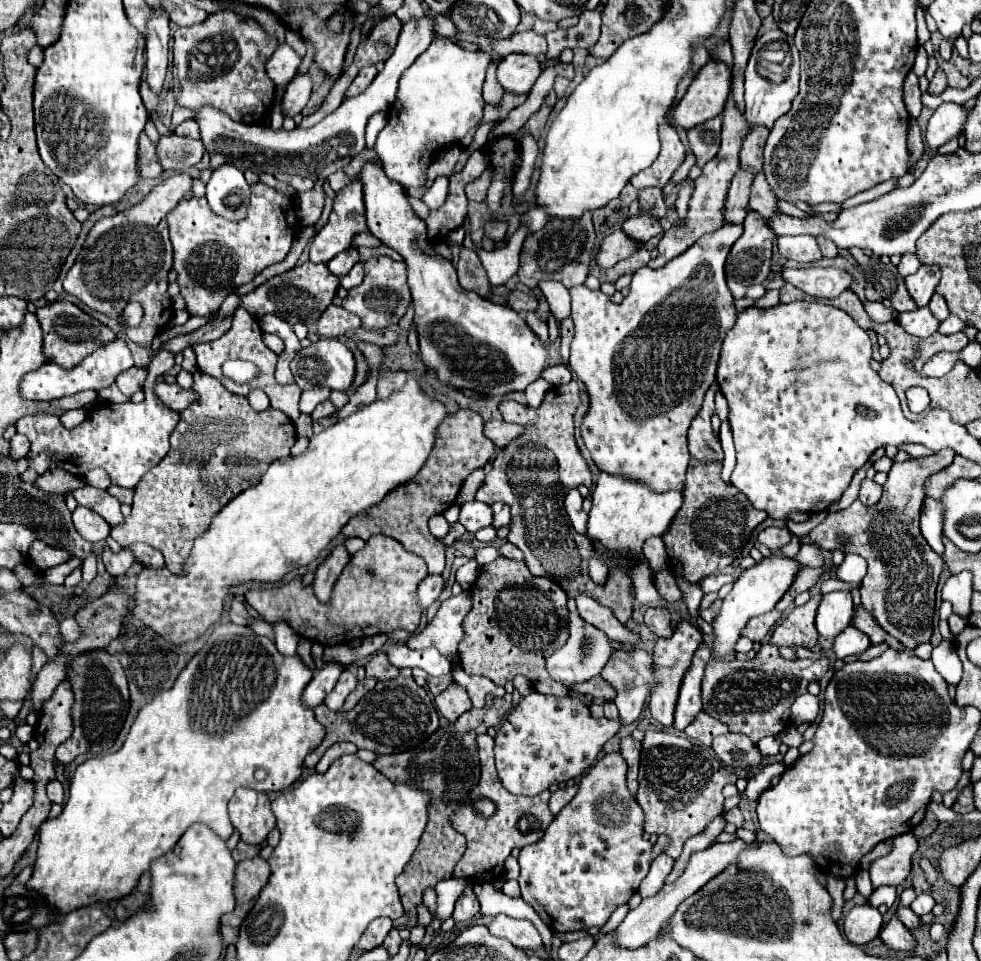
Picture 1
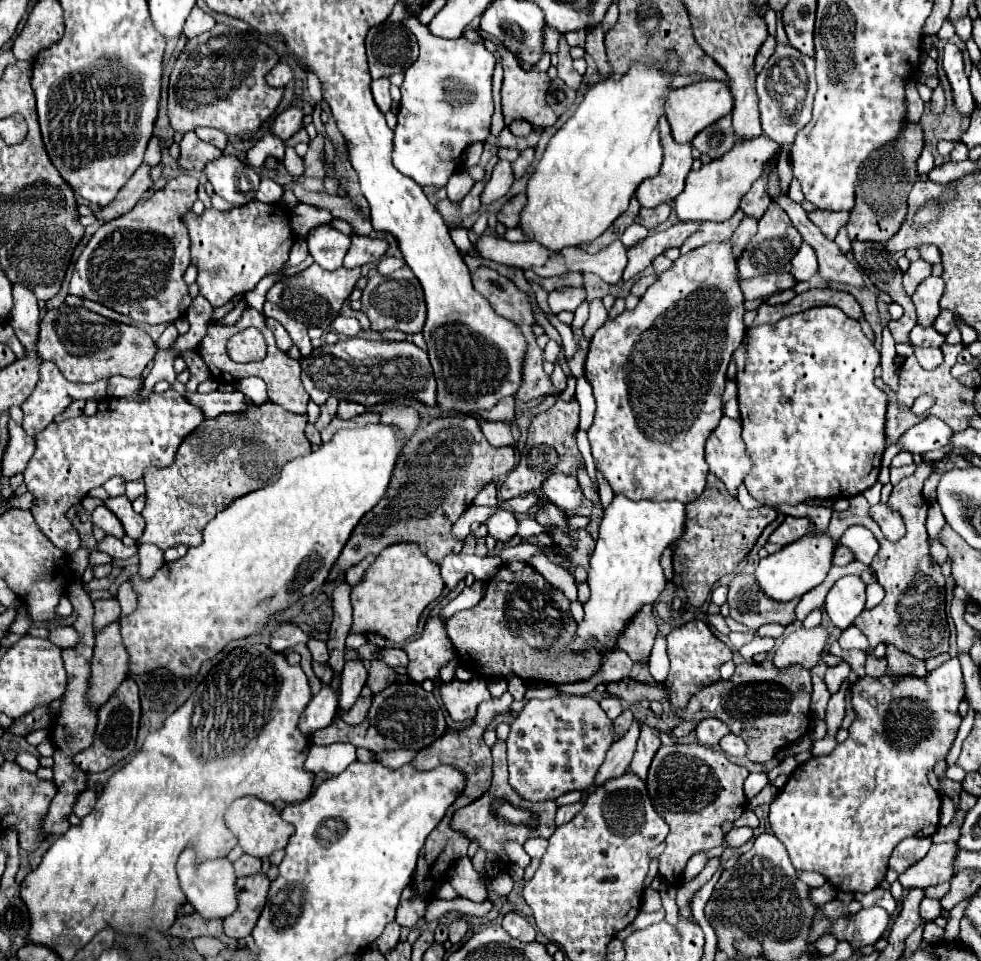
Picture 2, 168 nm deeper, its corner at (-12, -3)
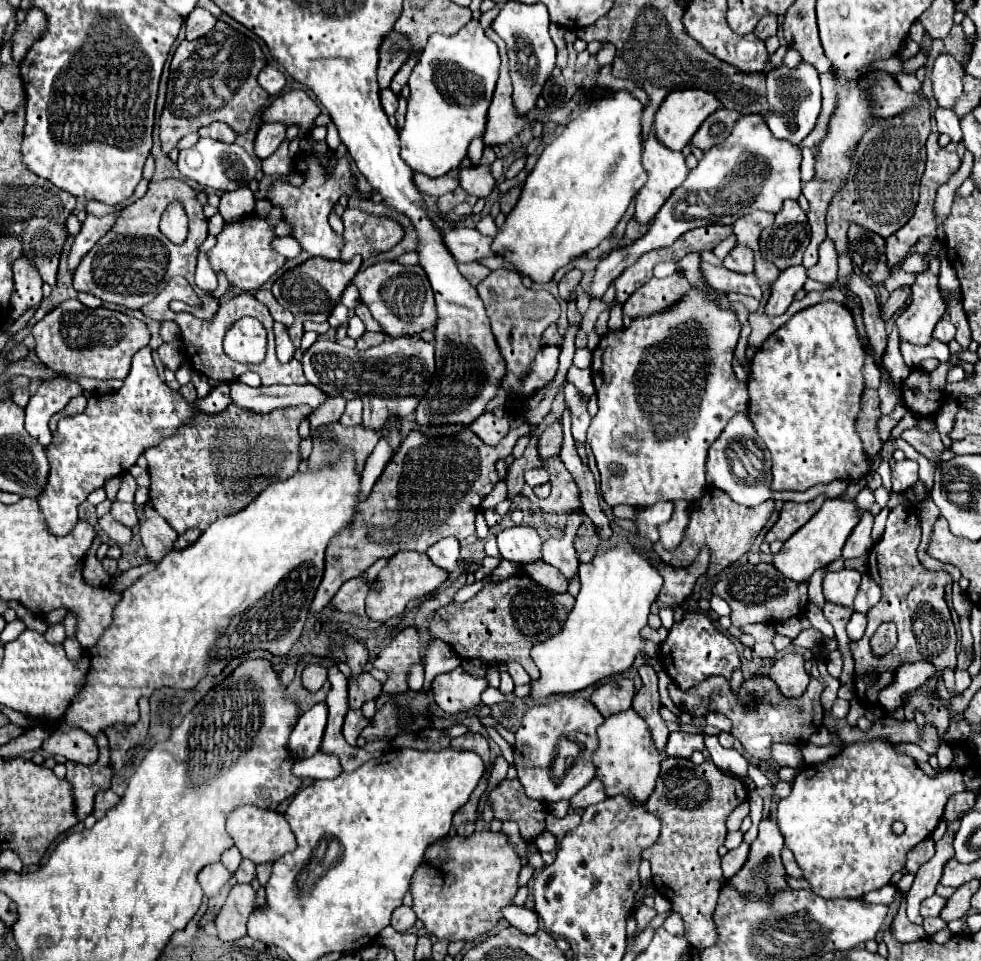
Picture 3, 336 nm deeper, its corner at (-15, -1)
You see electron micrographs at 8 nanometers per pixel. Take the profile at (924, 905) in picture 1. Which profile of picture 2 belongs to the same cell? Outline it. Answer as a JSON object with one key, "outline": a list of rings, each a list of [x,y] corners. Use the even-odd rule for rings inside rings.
{"outline":[[[923,898],[921,902],[921,918],[923,920],[935,920],[941,916],[941,904],[939,900],[933,900],[933,898]]]}

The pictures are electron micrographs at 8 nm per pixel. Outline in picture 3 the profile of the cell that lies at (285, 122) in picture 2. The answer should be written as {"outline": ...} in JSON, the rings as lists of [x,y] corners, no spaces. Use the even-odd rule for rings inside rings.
{"outline":[[[266,122],[262,124],[258,136],[256,136],[256,156],[258,158],[268,158],[278,146],[280,142],[286,138],[286,124],[282,122]]]}

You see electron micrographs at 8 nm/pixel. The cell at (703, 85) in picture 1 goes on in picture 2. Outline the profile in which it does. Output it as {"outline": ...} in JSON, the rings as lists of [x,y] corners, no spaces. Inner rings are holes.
{"outline":[[[705,80],[691,86],[683,86],[669,92],[669,104],[665,104],[665,116],[671,126],[671,134],[679,144],[689,144],[703,128],[727,116],[733,108],[733,96],[727,84],[717,80]]]}

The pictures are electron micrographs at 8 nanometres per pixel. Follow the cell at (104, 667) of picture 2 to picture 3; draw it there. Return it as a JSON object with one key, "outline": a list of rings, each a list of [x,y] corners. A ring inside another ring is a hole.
{"outline":[[[60,722],[58,728],[44,740],[42,748],[52,756],[64,756],[66,760],[92,764],[98,758],[98,746],[94,738],[82,728],[70,726],[68,722]]]}

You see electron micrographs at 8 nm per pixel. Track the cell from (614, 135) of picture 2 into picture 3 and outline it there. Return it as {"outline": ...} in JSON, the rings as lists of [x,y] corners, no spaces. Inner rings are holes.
{"outline":[[[628,90],[600,92],[592,100],[590,108],[566,124],[564,132],[544,148],[522,186],[522,196],[514,206],[512,216],[498,228],[492,250],[512,262],[522,276],[530,276],[534,282],[548,282],[558,268],[568,264],[570,258],[586,254],[610,236],[636,192],[648,180],[648,172],[642,164],[642,110],[644,106],[640,100]]]}

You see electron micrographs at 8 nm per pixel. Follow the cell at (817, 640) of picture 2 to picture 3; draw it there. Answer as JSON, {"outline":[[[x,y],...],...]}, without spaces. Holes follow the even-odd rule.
{"outline":[[[792,652],[786,654],[782,658],[778,658],[772,668],[770,668],[770,676],[776,678],[776,684],[780,686],[782,694],[788,696],[800,696],[804,694],[808,682],[810,682],[810,674],[804,668],[804,656],[800,652]]]}

